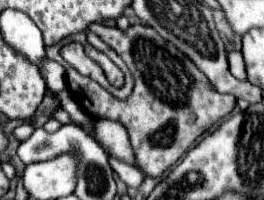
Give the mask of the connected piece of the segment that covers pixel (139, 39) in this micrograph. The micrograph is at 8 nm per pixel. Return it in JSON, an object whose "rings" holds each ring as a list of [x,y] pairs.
{"rings":[[[91,23],[88,29],[109,43],[129,67],[135,79],[135,89],[127,99],[115,99],[97,82],[80,75],[61,57],[60,49],[63,45],[72,41],[87,43],[84,32],[64,38],[54,46],[45,47],[46,57],[64,66],[67,89],[83,111],[97,119],[119,121],[127,127],[133,151],[145,175],[161,177],[171,165],[175,165],[175,161],[193,145],[199,135],[203,135],[213,123],[233,111],[235,97],[215,91],[209,79],[171,43],[159,47],[159,33],[155,29],[147,25],[133,25],[127,31],[121,31],[103,23]]]}

